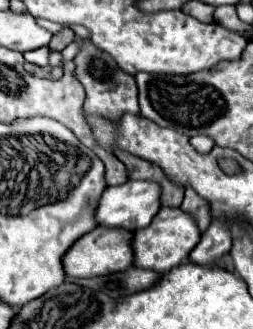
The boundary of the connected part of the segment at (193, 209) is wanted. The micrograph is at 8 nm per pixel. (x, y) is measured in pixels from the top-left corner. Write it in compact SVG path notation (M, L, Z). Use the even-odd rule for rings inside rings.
M191 188L185 190L185 198L183 198L183 204L181 204L181 210L189 212L199 228L199 232L203 234L207 230L207 226L211 224L211 218L209 218L209 206L203 198L199 198Z

